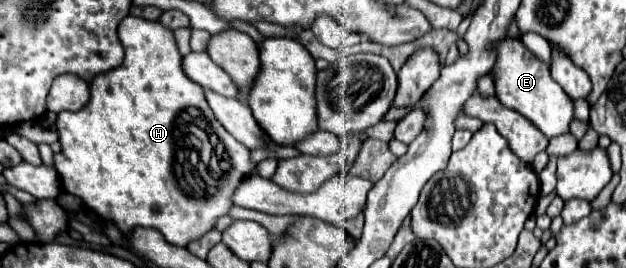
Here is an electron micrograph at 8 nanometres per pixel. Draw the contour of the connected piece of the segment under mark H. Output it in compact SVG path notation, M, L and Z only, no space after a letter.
M126 16L118 26L118 36L126 50L124 62L118 68L112 68L90 80L90 100L82 110L60 112L56 118L56 130L60 136L58 142L62 146L62 150L56 154L56 172L60 174L62 188L66 192L82 198L86 206L90 206L104 220L112 220L122 232L132 232L134 226L148 226L148 228L156 228L170 244L186 246L190 240L196 240L214 228L216 218L224 216L230 210L232 206L230 196L240 184L240 180L244 180L250 174L256 174L254 164L250 164L250 150L244 148L244 144L240 144L234 136L230 136L224 130L224 126L216 120L216 116L212 116L212 110L208 108L208 102L204 100L204 90L198 84L194 84L190 78L186 78L186 74L182 72L182 56L178 52L174 32L170 28L164 28L160 20L144 20L138 16Z

